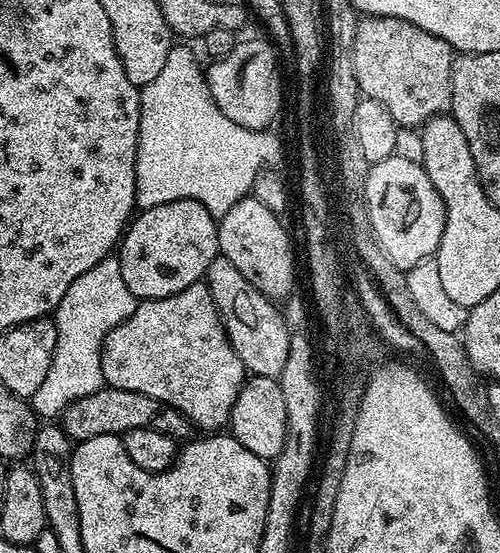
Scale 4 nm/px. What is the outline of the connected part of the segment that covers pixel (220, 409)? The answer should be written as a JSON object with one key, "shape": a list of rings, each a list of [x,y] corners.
{"shape":[[[203,282],[190,285],[186,289],[182,289],[182,293],[174,293],[170,297],[162,297],[161,299],[145,299],[137,302],[134,313],[130,313],[130,317],[126,317],[126,321],[122,321],[122,325],[118,325],[108,334],[104,342],[104,348],[100,354],[102,361],[102,373],[104,374],[104,382],[114,389],[130,389],[130,393],[146,393],[146,397],[154,397],[160,403],[170,405],[174,409],[178,409],[192,424],[193,428],[203,430],[208,433],[215,432],[217,429],[229,422],[232,418],[232,410],[234,409],[234,401],[238,397],[238,393],[244,387],[246,372],[242,361],[234,353],[234,349],[228,340],[228,334],[224,328],[224,323],[220,319],[220,310],[214,306],[214,297],[209,293],[207,286]]]}

